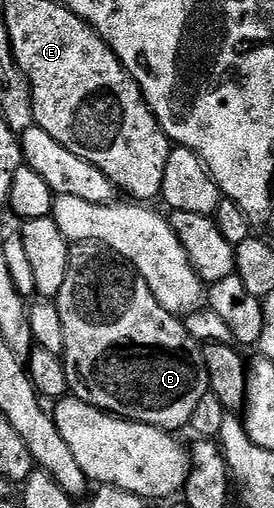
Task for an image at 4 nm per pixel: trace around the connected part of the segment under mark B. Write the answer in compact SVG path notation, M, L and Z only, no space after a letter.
M73 243L68 249L68 268L66 269L66 281L62 281L62 289L54 300L55 307L60 311L62 333L65 337L62 358L66 377L71 394L89 403L91 407L97 407L100 411L121 419L131 419L133 423L145 423L151 427L160 427L169 433L179 432L179 427L187 428L194 417L194 409L202 397L210 394L208 385L208 370L204 360L204 347L190 335L184 327L184 319L171 315L154 297L154 293L142 276L136 274L135 270L125 260L121 259L111 247L105 247L103 243Z

